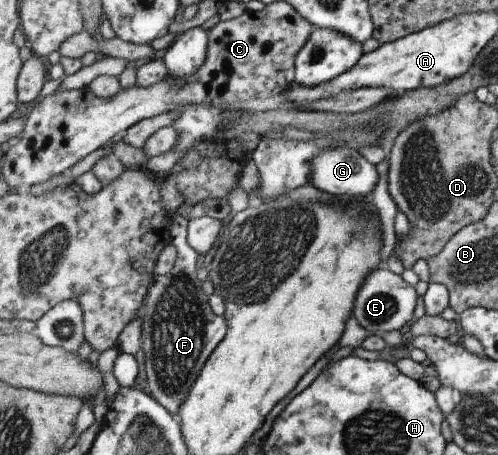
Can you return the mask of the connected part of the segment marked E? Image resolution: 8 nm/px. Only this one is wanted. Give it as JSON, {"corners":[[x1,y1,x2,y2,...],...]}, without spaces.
{"corners":[[378,268,367,275,362,287,356,292,352,315,358,327,373,336,380,337,386,331,405,331,413,320,416,297,412,286,404,282,399,275]]}

